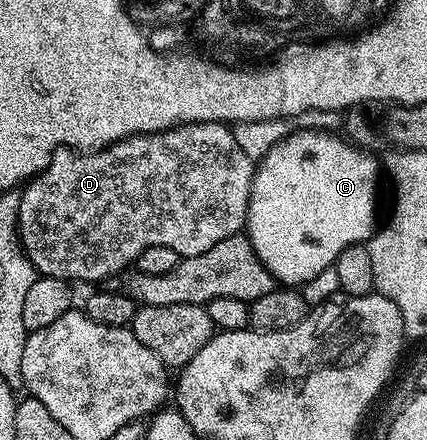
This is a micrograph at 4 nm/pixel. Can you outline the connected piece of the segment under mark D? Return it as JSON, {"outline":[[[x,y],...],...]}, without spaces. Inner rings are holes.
{"outline":[[[191,122],[189,124],[183,124],[180,126],[174,126],[170,130],[162,130],[159,134],[137,134],[131,138],[125,138],[119,142],[114,142],[112,145],[107,146],[104,150],[95,150],[93,152],[87,153],[83,156],[81,153],[67,150],[65,148],[61,150],[54,151],[54,155],[50,157],[50,163],[43,168],[39,174],[34,175],[29,182],[25,183],[24,189],[21,191],[19,200],[18,200],[18,240],[22,247],[23,254],[26,255],[26,258],[30,261],[31,264],[35,266],[36,263],[40,262],[40,252],[48,252],[48,250],[62,250],[58,248],[60,244],[68,244],[70,246],[70,240],[72,242],[84,242],[84,240],[94,240],[96,244],[100,242],[102,246],[120,246],[120,248],[112,248],[112,250],[118,250],[118,252],[124,252],[124,256],[135,256],[139,257],[140,252],[144,252],[144,248],[151,246],[152,248],[172,248],[172,252],[178,254],[179,259],[191,258],[192,256],[200,256],[200,252],[208,252],[208,248],[212,248],[215,244],[220,244],[220,240],[228,240],[228,236],[239,233],[245,227],[246,224],[246,209],[248,208],[248,200],[250,199],[250,185],[254,179],[254,171],[256,169],[255,163],[246,155],[244,148],[240,148],[236,144],[234,139],[233,129],[229,125],[220,123],[220,122]]]}

